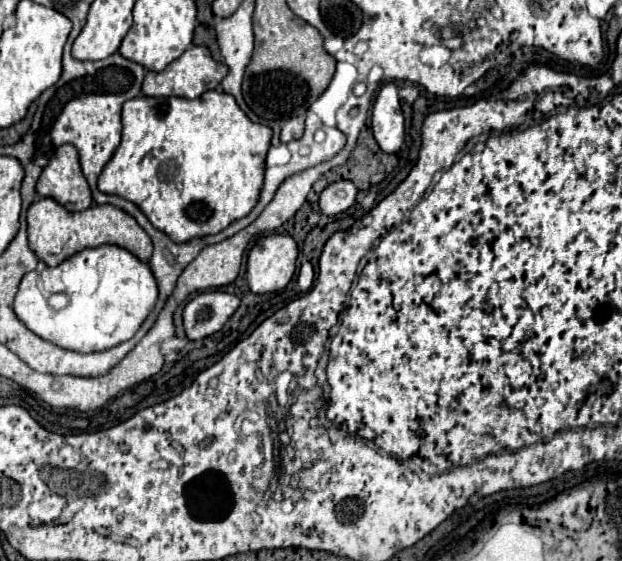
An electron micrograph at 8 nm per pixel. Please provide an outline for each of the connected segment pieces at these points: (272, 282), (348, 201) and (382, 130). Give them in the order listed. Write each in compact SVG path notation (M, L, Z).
M265 235L255 241L247 255L247 283L253 293L271 293L283 289L297 261L297 243L291 235Z
M335 181L319 195L319 209L323 215L337 215L355 203L357 187L351 181Z
M385 83L377 93L377 99L373 103L371 129L375 141L385 153L395 153L403 145L405 125L403 125L403 111L399 105L395 83Z

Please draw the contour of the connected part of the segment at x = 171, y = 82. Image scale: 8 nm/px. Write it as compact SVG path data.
M191 45L187 47L187 51L175 59L173 63L169 63L163 71L147 71L141 93L147 97L185 97L185 99L197 99L199 95L203 95L209 89L215 89L223 77L227 75L227 65L213 61L211 53L207 47L199 47L199 45Z

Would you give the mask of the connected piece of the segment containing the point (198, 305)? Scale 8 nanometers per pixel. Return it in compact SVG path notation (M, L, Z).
M203 291L183 309L183 327L189 339L203 339L219 331L237 311L239 297L225 291Z

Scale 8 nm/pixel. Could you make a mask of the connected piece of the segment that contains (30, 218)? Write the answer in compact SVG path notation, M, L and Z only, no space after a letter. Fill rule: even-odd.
M43 197L31 203L31 207L27 209L27 239L31 251L49 267L59 265L61 261L65 261L67 257L85 247L99 247L99 245L123 247L143 263L147 263L153 253L149 235L123 209L117 209L113 205L91 205L85 211L71 213L61 203L55 203L55 199L51 197Z

